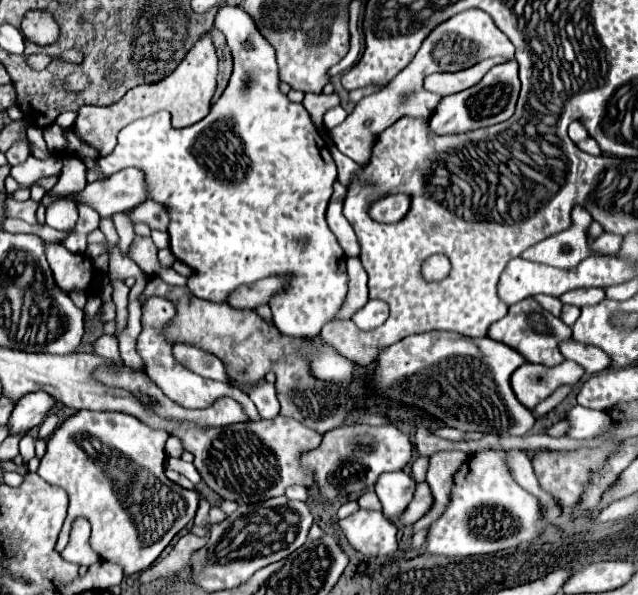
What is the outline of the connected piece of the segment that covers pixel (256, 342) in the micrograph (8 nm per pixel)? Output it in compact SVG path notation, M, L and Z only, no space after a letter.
M149 277L147 287L139 299L143 301L149 295L167 297L177 305L177 317L167 327L167 339L171 339L173 343L191 343L217 355L227 365L227 375L233 383L251 385L263 379L265 373L275 371L277 399L281 403L279 413L283 417L297 419L299 423L323 435L329 429L339 427L355 407L361 407L361 401L357 401L363 393L359 381L355 381L351 389L349 385L333 389L333 383L321 383L313 379L307 371L309 363L297 357L297 349L305 345L305 339L281 335L275 327L269 327L255 311L233 309L231 305L199 299L189 291L189 287L171 287L159 277Z

